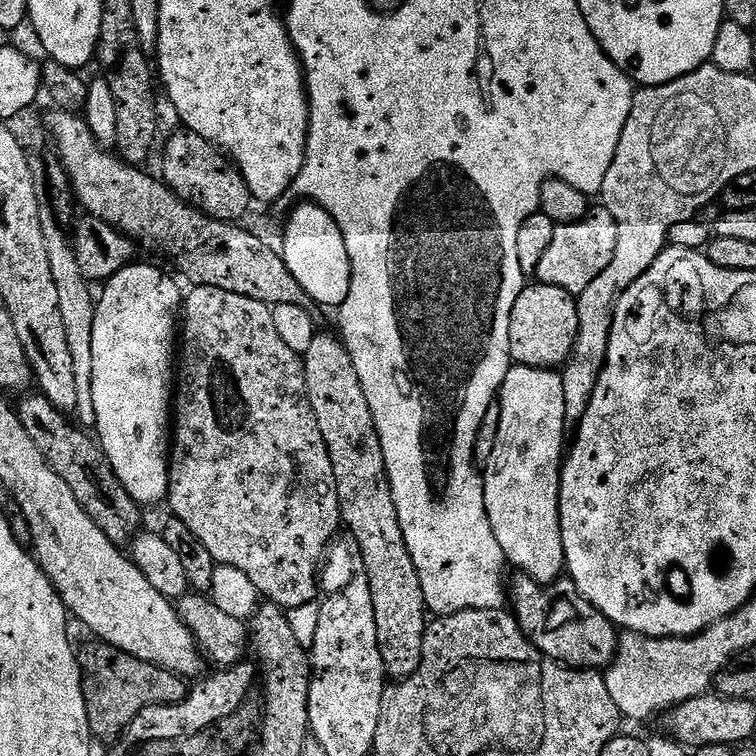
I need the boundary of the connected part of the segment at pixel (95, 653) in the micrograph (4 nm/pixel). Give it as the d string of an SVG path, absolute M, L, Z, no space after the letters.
M92 638L89 641L89 644L79 645L78 659L86 714L97 741L115 742L124 735L130 722L142 714L142 710L159 704L180 704L188 697L190 684L185 677L162 666L142 662L103 640Z

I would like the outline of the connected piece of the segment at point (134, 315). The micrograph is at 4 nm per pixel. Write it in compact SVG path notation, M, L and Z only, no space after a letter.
M127 264L118 274L114 274L103 285L104 293L99 293L96 300L96 313L94 314L94 370L92 371L92 393L94 394L94 414L96 415L95 435L98 437L100 449L106 454L114 474L118 474L118 482L134 498L134 502L141 506L156 504L165 499L168 494L168 465L170 463L170 409L174 404L174 357L178 352L178 317L182 312L182 292L180 288L160 268L152 264Z

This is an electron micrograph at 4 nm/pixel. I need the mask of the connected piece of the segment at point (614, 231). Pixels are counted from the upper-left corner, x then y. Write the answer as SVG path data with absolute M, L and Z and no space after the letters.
M596 206L578 222L558 224L554 230L554 238L542 254L542 262L538 262L535 279L542 284L558 286L562 290L579 294L610 266L610 258L614 258L614 246L618 246L618 226L610 214L602 206Z

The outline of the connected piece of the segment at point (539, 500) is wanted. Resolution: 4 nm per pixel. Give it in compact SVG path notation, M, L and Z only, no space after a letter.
M515 365L500 387L498 397L500 417L498 438L494 442L494 454L483 465L484 501L494 538L502 546L504 559L517 569L517 573L537 580L539 584L553 584L565 575L564 547L560 533L560 470L566 455L564 427L569 427L566 418L566 394L562 394L562 375L551 368L531 368Z

